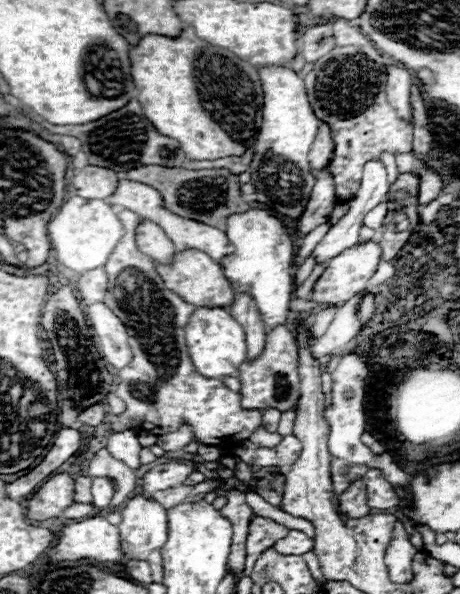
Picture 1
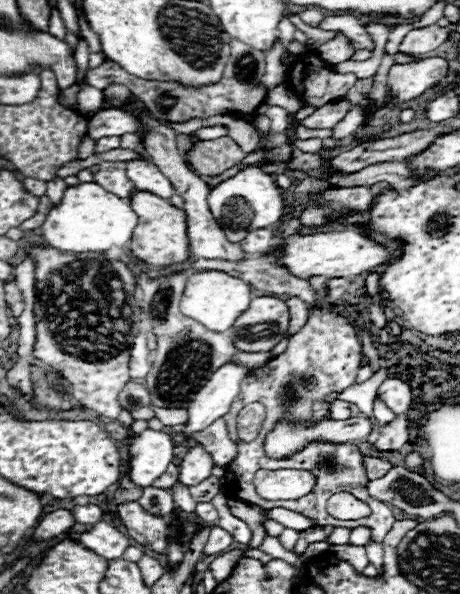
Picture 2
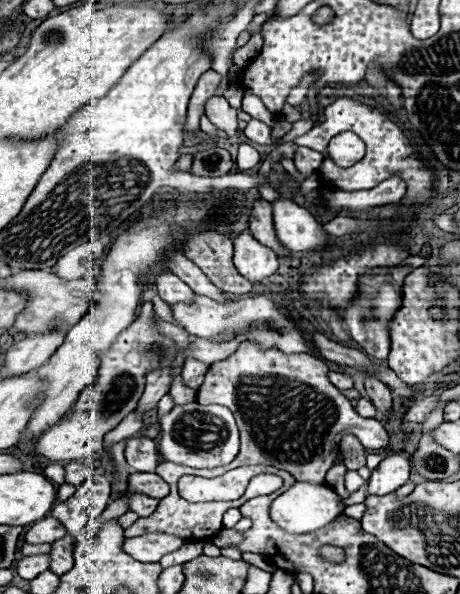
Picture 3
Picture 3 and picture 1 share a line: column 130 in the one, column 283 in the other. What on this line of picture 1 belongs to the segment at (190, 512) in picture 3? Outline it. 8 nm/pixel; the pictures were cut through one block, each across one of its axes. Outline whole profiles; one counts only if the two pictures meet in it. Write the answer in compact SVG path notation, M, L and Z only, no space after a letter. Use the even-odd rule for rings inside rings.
M256 516L250 522L248 528L248 540L246 540L246 566L244 566L244 576L252 574L254 562L258 560L258 556L268 550L276 540L284 538L290 530L270 518L262 518Z

